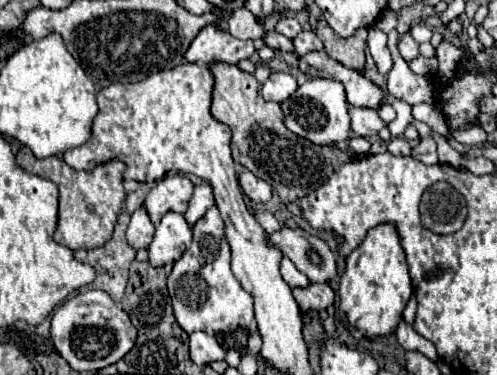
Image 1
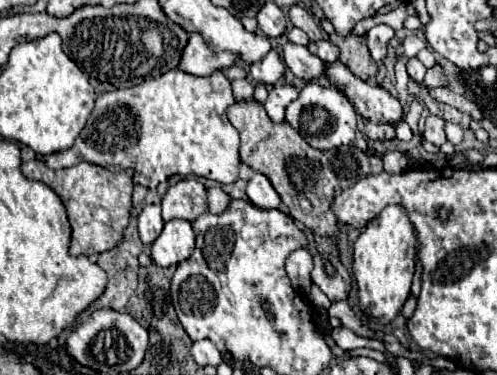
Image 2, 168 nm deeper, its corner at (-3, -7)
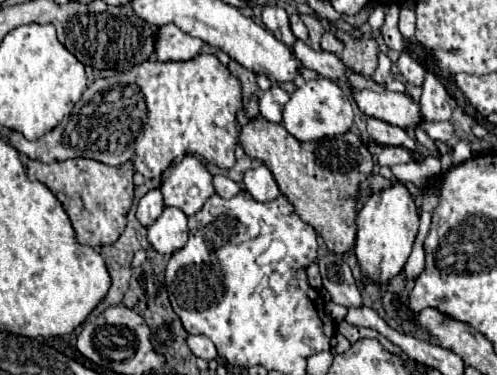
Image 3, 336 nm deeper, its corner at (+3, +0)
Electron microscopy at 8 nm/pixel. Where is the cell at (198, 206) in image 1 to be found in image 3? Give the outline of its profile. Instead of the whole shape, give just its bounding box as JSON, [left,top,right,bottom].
[213,176,241,198]

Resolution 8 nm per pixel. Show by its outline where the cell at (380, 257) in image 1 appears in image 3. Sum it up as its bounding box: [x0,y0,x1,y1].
[355,182,419,284]

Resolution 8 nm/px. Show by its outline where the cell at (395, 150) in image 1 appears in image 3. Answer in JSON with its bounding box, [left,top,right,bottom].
[377,146,413,168]

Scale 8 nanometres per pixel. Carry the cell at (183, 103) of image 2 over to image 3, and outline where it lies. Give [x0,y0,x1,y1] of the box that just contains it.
[9,54,243,178]

